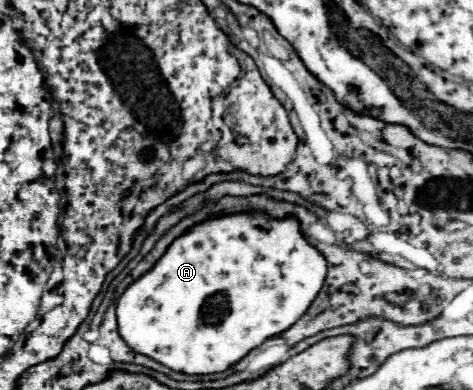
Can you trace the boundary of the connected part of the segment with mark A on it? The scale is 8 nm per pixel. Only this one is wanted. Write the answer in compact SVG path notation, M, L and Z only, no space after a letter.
M253 210L253 212L239 212L239 214L221 214L215 216L215 220L203 220L195 226L191 226L183 236L175 238L165 254L153 264L149 272L145 272L141 278L137 278L133 284L127 286L123 296L117 300L117 322L119 322L119 334L131 346L135 352L145 354L167 368L175 372L187 372L187 374L213 374L231 368L235 362L239 362L245 354L249 354L253 348L261 346L267 338L281 334L283 330L291 328L311 306L315 296L319 294L327 274L327 260L323 260L323 254L307 242L307 238L301 232L301 224L293 216L285 218L273 218L265 212Z

